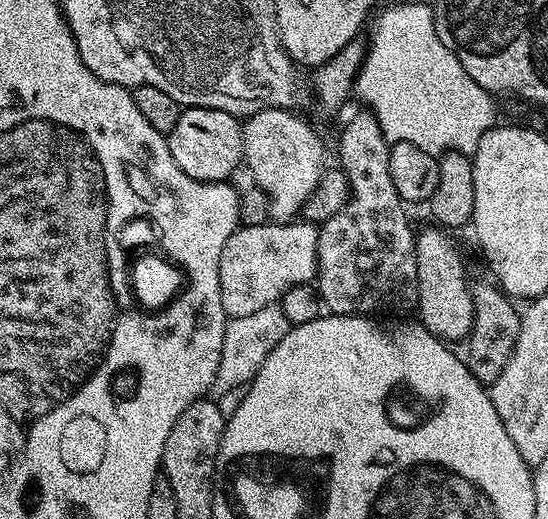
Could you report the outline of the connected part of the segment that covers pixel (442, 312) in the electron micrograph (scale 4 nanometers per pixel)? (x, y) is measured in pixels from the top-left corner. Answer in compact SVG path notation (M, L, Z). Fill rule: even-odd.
M442 228L418 230L415 233L417 259L417 317L424 327L440 341L466 342L471 336L475 304L471 298L471 285L463 257L455 250L448 234Z

